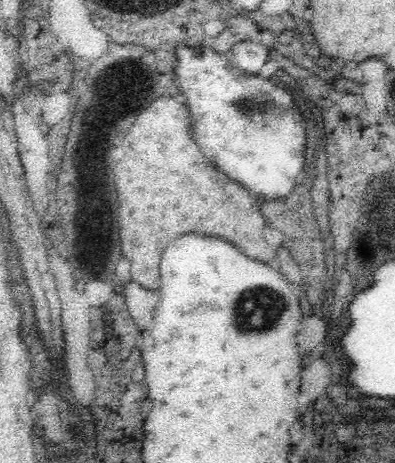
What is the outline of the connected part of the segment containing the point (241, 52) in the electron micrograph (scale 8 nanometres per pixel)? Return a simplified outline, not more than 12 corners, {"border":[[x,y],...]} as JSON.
{"border":[[243,40],[227,52],[241,71],[258,75],[269,49]]}

